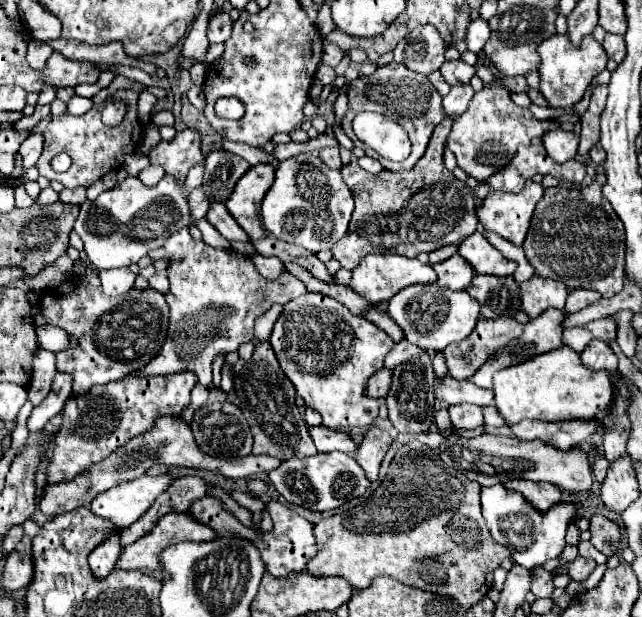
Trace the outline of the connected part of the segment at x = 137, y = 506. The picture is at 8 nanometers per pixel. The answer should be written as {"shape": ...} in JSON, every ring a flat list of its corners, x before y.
{"shape":[[142,475,134,481,120,483,116,487,110,487,108,491,102,491,90,503,90,511,110,521,116,529,124,529,132,525,150,507,152,499,156,499,160,491,168,489,168,483,172,483,168,475]]}

